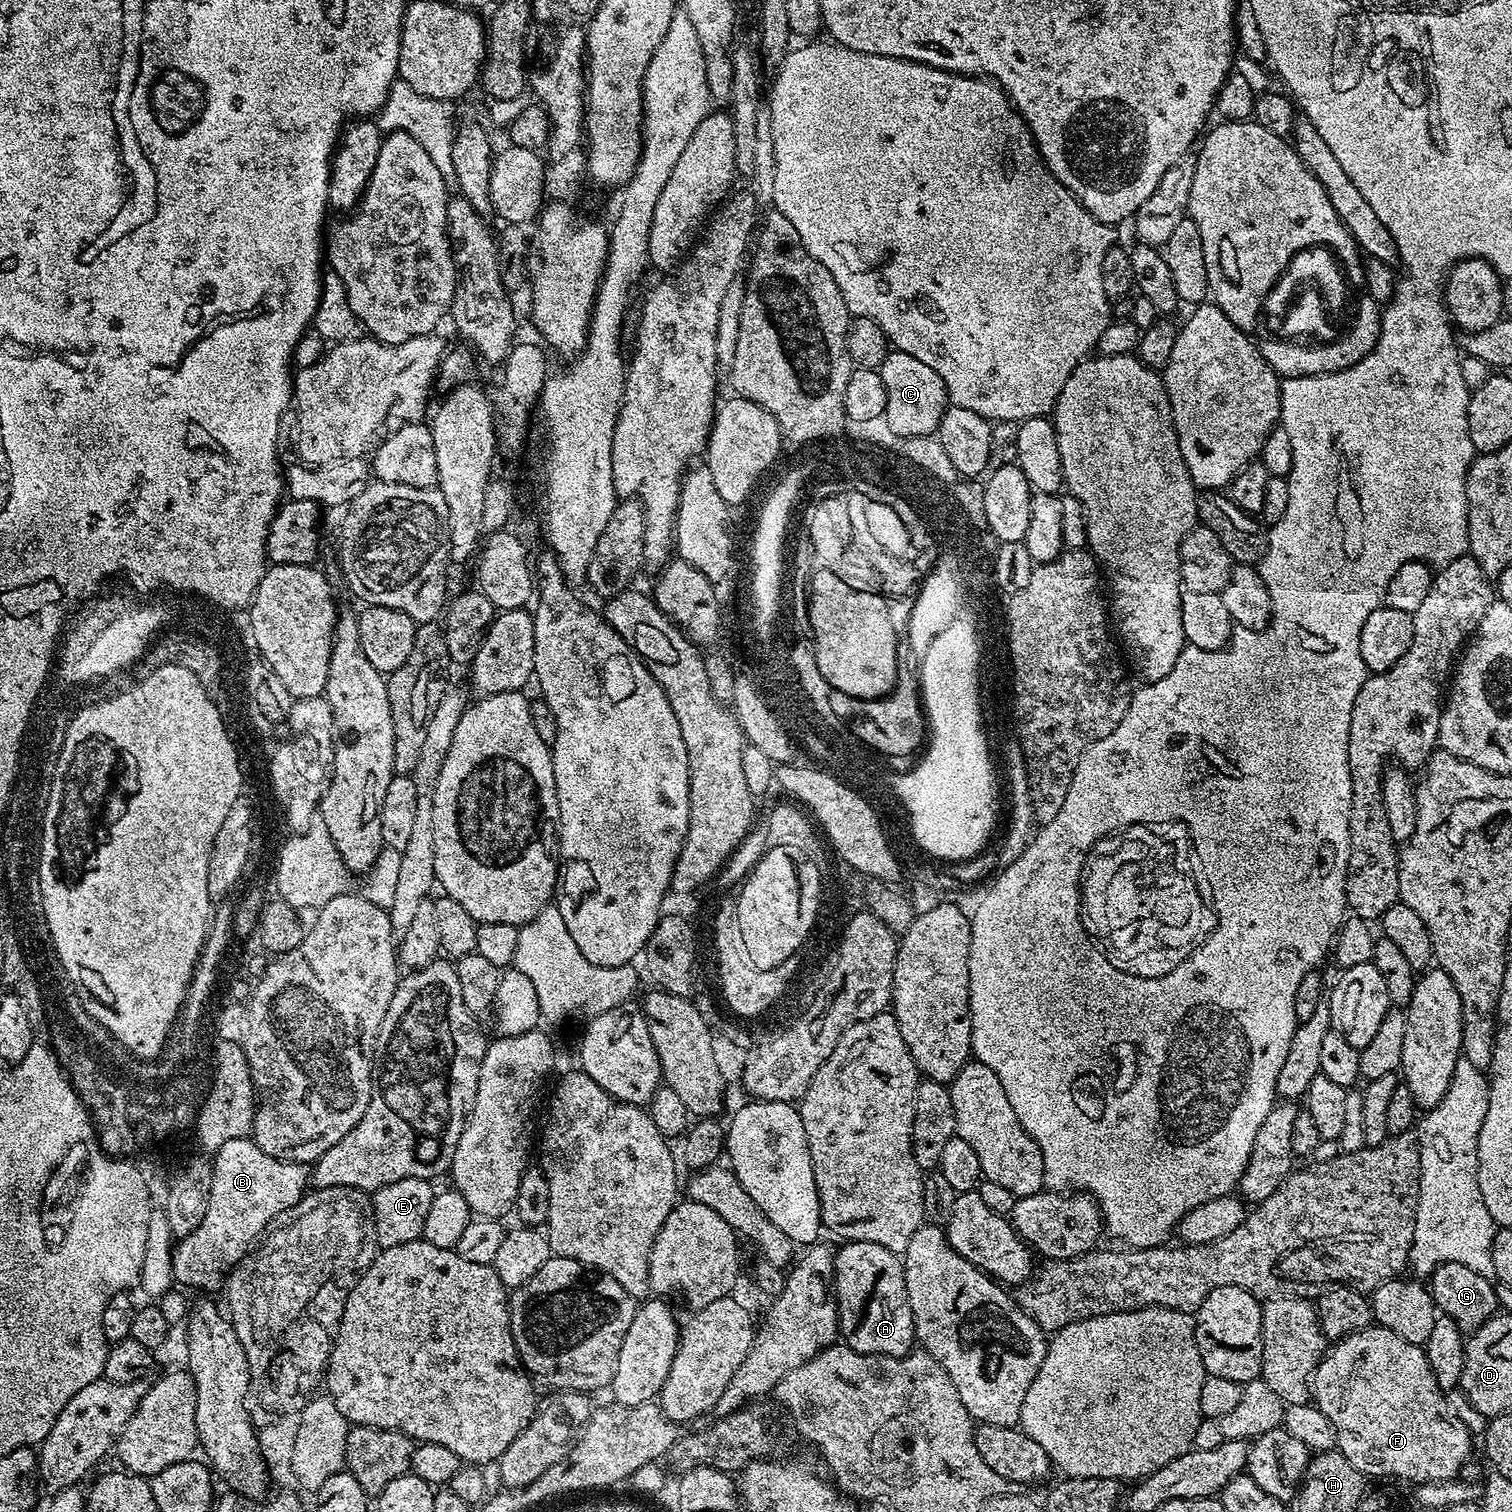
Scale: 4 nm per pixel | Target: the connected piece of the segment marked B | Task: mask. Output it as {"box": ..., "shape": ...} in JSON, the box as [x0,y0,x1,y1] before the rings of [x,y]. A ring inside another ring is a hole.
{"box":[172,1138,310,1289],"shape":[[[234,1138],[226,1142],[226,1146],[217,1150],[211,1160],[212,1181],[208,1180],[206,1184],[206,1191],[212,1195],[207,1209],[208,1219],[195,1236],[186,1242],[180,1240],[172,1249],[172,1279],[177,1285],[185,1284],[185,1286],[180,1285],[185,1289],[216,1288],[219,1284],[221,1287],[222,1277],[216,1274],[215,1270],[220,1267],[226,1272],[235,1267],[265,1235],[272,1219],[293,1208],[310,1188],[309,1165],[270,1158],[270,1154],[266,1154],[266,1150],[262,1150],[251,1138]]]}

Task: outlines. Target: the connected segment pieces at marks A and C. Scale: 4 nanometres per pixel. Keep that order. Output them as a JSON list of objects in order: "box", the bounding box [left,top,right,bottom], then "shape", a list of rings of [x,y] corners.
[{"box":[834,1240,917,1356],"shape":[[[849,1240],[835,1249],[836,1266],[834,1269],[834,1295],[836,1313],[840,1316],[839,1335],[849,1348],[862,1354],[875,1356],[907,1356],[917,1343],[914,1314],[910,1310],[910,1298],[906,1294],[904,1262],[897,1253],[886,1250],[874,1242]]]},{"box":[878,350,950,437],"shape":[[[895,350],[889,351],[878,371],[886,386],[884,418],[894,434],[902,437],[933,435],[939,429],[940,420],[950,406],[948,391],[942,378],[938,378],[938,374],[934,374],[934,370],[926,366],[926,362]]]}]

